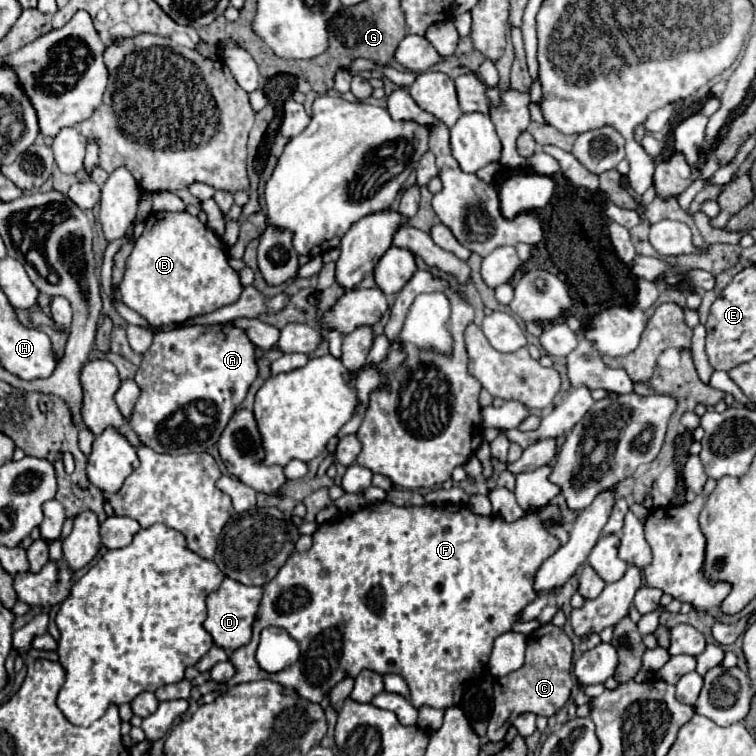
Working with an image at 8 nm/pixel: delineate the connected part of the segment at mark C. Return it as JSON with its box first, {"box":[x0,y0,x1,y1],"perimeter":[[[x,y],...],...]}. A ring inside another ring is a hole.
{"box":[487,624,573,742],"perimeter":[[[543,624],[535,632],[531,632],[527,636],[527,658],[523,668],[495,682],[495,706],[487,728],[487,740],[501,742],[519,714],[533,712],[545,718],[557,714],[565,706],[571,694],[571,686],[573,686],[571,658],[573,658],[573,642],[567,638],[567,634],[561,628],[553,624]]]}

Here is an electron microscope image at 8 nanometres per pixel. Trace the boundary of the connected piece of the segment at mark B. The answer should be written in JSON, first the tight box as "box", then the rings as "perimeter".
{"box":[119,212,243,326],"perimeter":[[[153,212],[153,214],[149,214],[149,218],[145,220],[145,230],[137,238],[137,242],[127,258],[125,274],[119,284],[121,300],[131,310],[141,314],[155,326],[179,324],[179,322],[185,322],[199,314],[219,310],[227,304],[237,302],[241,292],[243,292],[243,284],[239,280],[239,272],[231,268],[223,240],[209,226],[199,222],[197,216],[191,216],[189,212]]]}

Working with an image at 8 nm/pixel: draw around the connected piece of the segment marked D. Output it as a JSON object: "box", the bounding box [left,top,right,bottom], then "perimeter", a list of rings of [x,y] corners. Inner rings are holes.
{"box":[203,578,263,650],"perimeter":[[[231,578],[223,580],[219,590],[207,598],[207,620],[203,622],[205,630],[213,636],[215,646],[223,650],[237,650],[251,640],[251,628],[255,622],[261,596],[263,596],[261,586],[245,586]]]}

